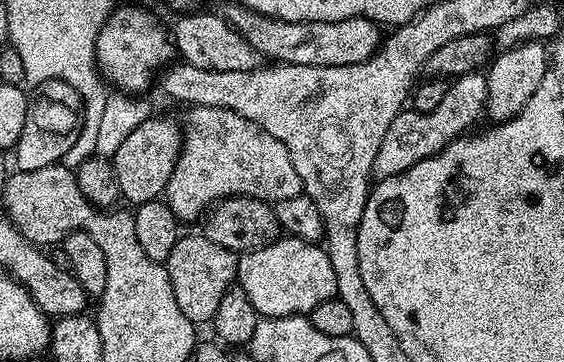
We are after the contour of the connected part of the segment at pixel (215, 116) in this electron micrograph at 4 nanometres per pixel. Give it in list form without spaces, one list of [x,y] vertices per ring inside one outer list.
[[[221,107],[190,108],[187,120],[182,120],[183,147],[177,157],[177,165],[167,182],[165,201],[173,209],[180,221],[198,220],[208,209],[221,199],[230,195],[248,195],[254,199],[265,199],[274,205],[285,201],[285,197],[297,197],[303,194],[303,182],[297,177],[297,169],[289,157],[289,149],[277,137],[269,137],[265,129],[261,129],[253,121],[241,117],[241,113],[233,113]]]

